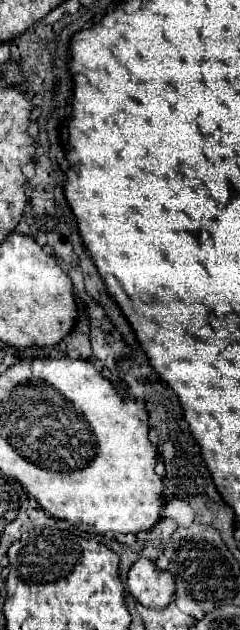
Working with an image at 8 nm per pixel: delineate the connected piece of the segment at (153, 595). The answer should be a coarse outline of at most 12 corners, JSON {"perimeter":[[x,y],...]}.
{"perimeter":[[138,558],[130,594],[146,608],[166,608],[176,590],[170,572]]}

